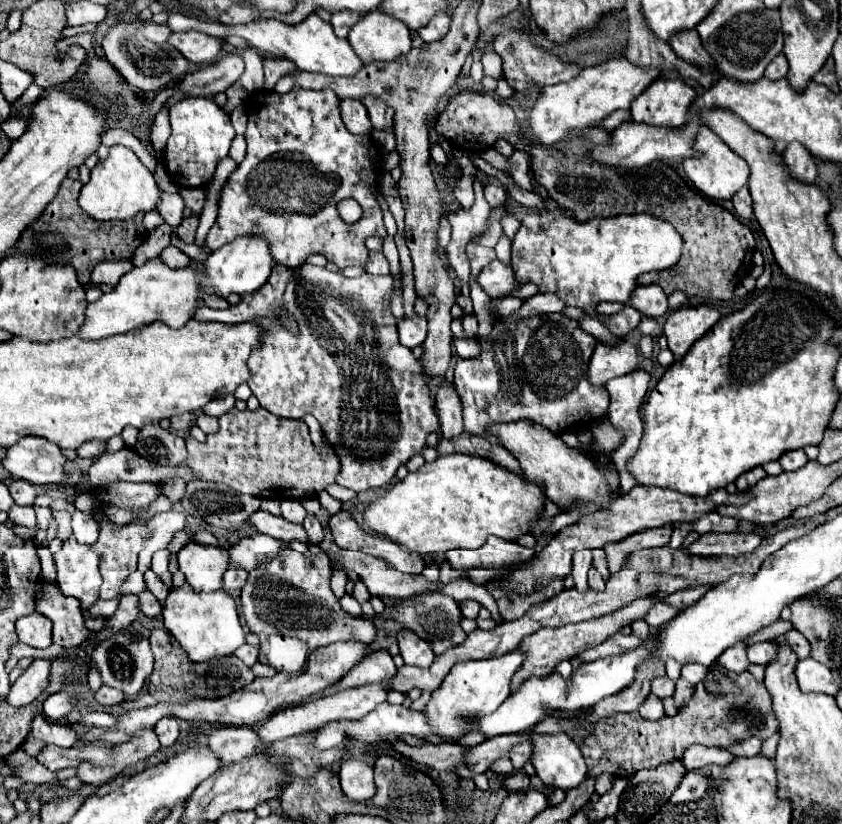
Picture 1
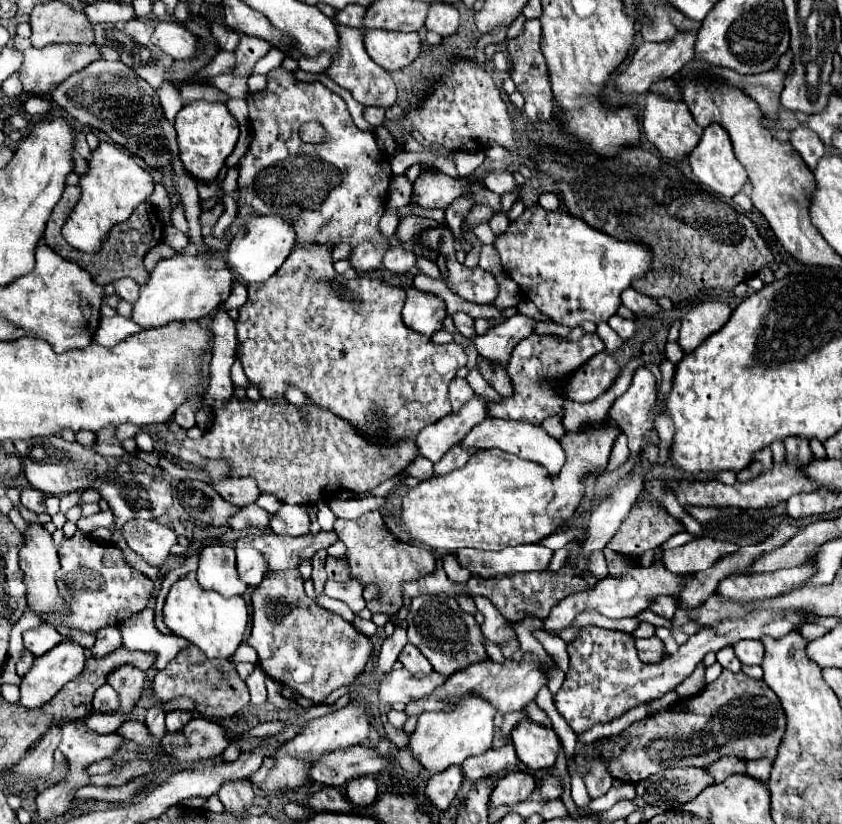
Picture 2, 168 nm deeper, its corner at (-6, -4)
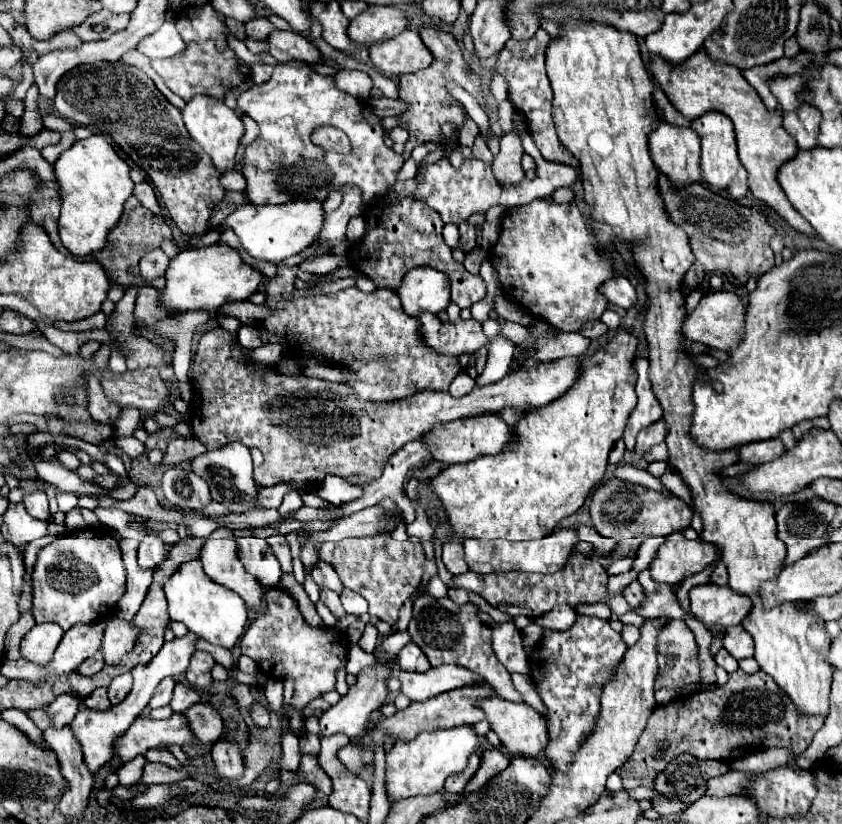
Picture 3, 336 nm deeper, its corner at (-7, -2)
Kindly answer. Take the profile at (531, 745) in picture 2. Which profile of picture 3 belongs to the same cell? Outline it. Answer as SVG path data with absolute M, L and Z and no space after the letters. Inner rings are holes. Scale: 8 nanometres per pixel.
M488 698L480 702L480 708L484 708L486 712L486 720L490 722L492 730L500 736L502 746L514 754L514 756L526 756L526 758L538 758L544 748L548 746L548 728L546 728L546 720L528 704L516 704L516 702L508 702L504 698Z

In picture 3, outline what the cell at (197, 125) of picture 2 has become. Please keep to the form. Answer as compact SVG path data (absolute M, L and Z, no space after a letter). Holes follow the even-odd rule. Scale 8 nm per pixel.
M194 96L182 110L182 118L186 130L194 142L198 142L204 152L212 158L212 164L222 172L234 168L234 156L240 146L240 138L244 136L244 124L236 116L232 108L228 108L222 100L208 98L208 96Z

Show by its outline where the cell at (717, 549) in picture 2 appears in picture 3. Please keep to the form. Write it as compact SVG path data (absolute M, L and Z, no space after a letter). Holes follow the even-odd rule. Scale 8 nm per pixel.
M704 540L664 542L650 562L652 578L678 586L682 580L720 560L716 544Z

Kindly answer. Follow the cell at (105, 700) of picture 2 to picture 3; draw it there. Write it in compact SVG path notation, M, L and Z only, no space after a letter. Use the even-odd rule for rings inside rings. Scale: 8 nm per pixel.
M96 688L96 692L92 692L88 696L88 700L84 700L84 706L88 706L90 710L108 710L110 708L110 700L108 700L108 690L106 688Z

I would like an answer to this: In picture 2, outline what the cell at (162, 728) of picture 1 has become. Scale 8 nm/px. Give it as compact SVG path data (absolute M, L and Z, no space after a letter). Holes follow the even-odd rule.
M171 710L171 712L167 712L167 730L169 732L177 732L191 718L193 718L193 712L189 712L189 710Z

